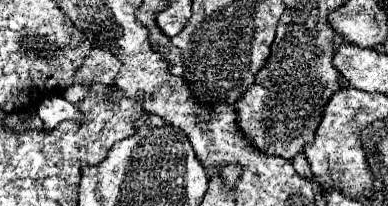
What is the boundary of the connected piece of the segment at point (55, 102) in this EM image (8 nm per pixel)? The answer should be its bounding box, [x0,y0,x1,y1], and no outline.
[36,95,80,131]

